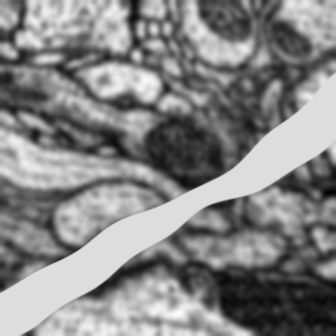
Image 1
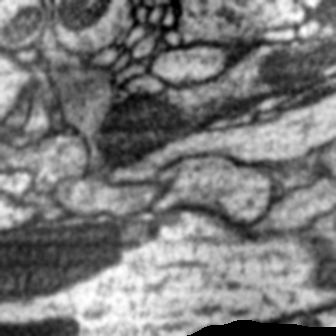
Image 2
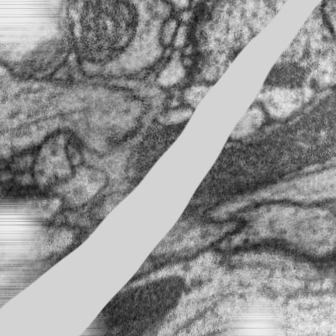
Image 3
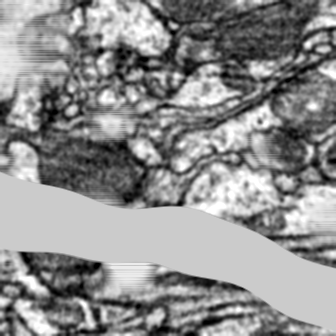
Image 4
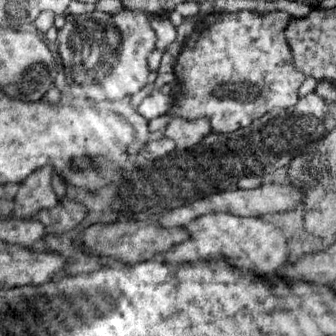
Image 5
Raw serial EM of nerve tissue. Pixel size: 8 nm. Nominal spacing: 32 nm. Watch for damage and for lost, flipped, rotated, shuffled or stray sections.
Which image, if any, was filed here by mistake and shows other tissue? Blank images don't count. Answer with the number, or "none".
4

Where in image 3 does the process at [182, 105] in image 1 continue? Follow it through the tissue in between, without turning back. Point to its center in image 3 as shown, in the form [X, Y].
[179, 116]

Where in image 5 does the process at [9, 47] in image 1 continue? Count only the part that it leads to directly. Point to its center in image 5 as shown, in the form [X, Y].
[312, 104]

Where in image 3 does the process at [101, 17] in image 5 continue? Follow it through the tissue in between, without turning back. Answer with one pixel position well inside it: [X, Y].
[116, 33]

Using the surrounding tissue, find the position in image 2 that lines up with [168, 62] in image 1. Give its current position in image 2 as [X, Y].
[142, 48]

